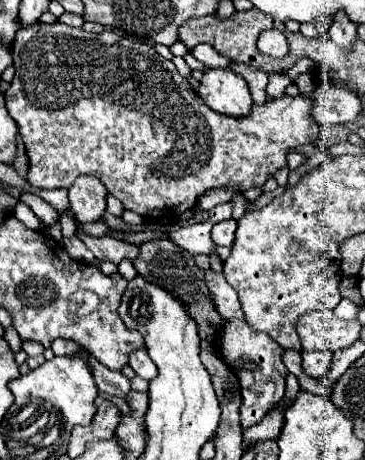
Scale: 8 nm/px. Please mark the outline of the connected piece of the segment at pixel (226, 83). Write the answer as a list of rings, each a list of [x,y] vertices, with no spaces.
[[[229,68],[205,70],[197,92],[211,110],[225,116],[247,116],[253,106],[247,82]]]

